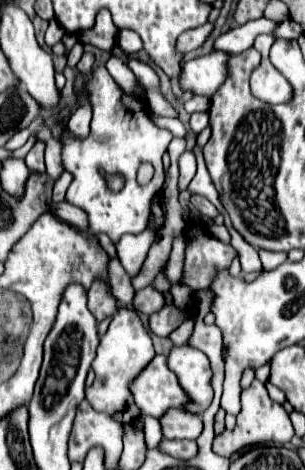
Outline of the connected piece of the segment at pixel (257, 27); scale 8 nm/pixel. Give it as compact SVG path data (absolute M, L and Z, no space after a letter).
M259 18L259 20L251 20L243 26L237 26L225 34L221 34L215 42L213 42L213 50L221 50L221 52L227 52L229 56L233 54L241 54L245 52L247 48L253 46L253 40L259 34L271 34L273 28L277 24L273 20L267 20L267 18Z

